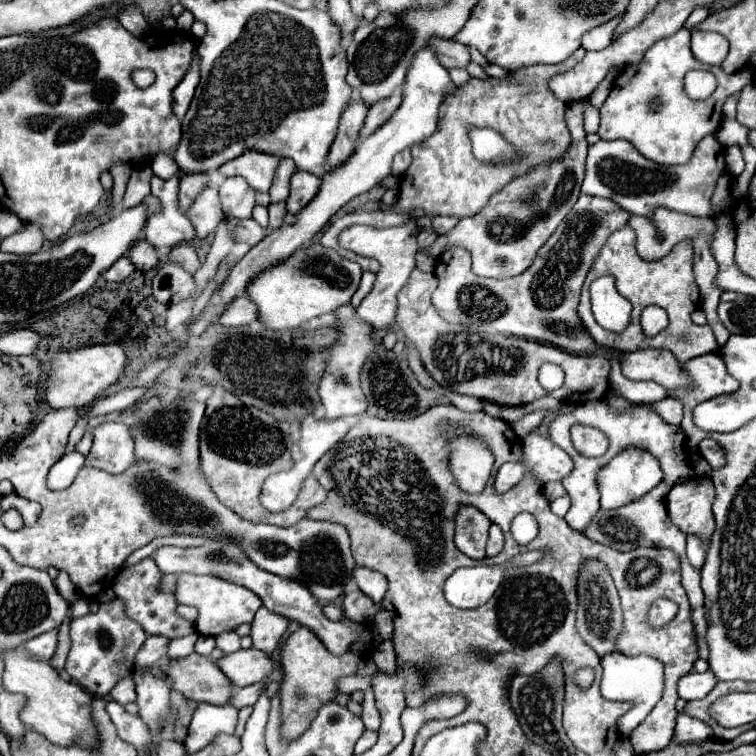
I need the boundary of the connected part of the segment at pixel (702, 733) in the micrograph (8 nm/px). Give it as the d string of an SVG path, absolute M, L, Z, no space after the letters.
M680 712L676 716L676 726L674 726L674 742L678 744L688 744L688 742L704 742L712 736L712 728L696 718L686 716Z

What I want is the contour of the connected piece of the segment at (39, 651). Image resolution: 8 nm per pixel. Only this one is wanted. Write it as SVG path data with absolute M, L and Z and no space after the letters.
M50 630L50 632L44 632L36 638L30 638L28 642L24 642L24 648L32 654L32 656L38 656L42 660L50 660L50 656L54 654L54 648L56 648L56 630Z

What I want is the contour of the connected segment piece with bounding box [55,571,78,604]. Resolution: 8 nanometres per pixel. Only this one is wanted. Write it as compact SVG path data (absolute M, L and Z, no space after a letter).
M59 571L55 580L55 585L61 596L69 603L74 603L78 599L78 594L74 585L70 581L68 574L64 571Z

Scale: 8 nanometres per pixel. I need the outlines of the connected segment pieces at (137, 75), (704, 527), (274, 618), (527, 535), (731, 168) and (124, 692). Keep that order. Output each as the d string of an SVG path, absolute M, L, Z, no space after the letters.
M134 70L134 84L140 88L148 88L154 82L152 70Z
M692 476L688 482L676 484L668 494L668 512L672 522L684 532L694 534L702 540L704 546L710 544L710 536L714 530L714 514L712 514L712 500L714 500L714 484L708 476Z
M262 606L252 620L250 638L254 642L254 648L270 654L278 646L282 634L286 632L286 626L288 626L288 620L284 616L274 614L266 606Z
M518 514L512 522L512 538L518 544L528 544L536 538L538 534L538 526L536 520L530 514Z
M730 146L726 148L726 168L732 176L738 176L742 174L744 170L744 160L742 160L742 152L740 152L740 146Z
M122 678L120 682L116 682L116 686L110 690L110 698L120 702L122 706L128 704L128 702L134 702L136 700L136 692L134 692L134 682L132 678Z

